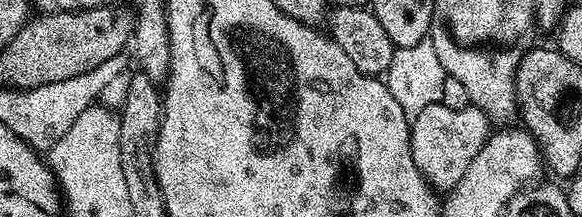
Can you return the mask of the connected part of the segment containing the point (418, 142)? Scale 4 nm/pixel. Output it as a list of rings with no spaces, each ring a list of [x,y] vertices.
[[[443,104],[427,106],[425,110],[420,110],[418,116],[413,117],[410,126],[412,158],[431,189],[442,194],[449,193],[450,189],[456,186],[456,182],[460,182],[460,178],[464,178],[464,173],[468,171],[472,158],[476,158],[476,154],[480,154],[480,146],[484,146],[484,142],[490,137],[491,131],[492,121],[476,107],[471,106],[464,110],[448,110],[448,106]]]

